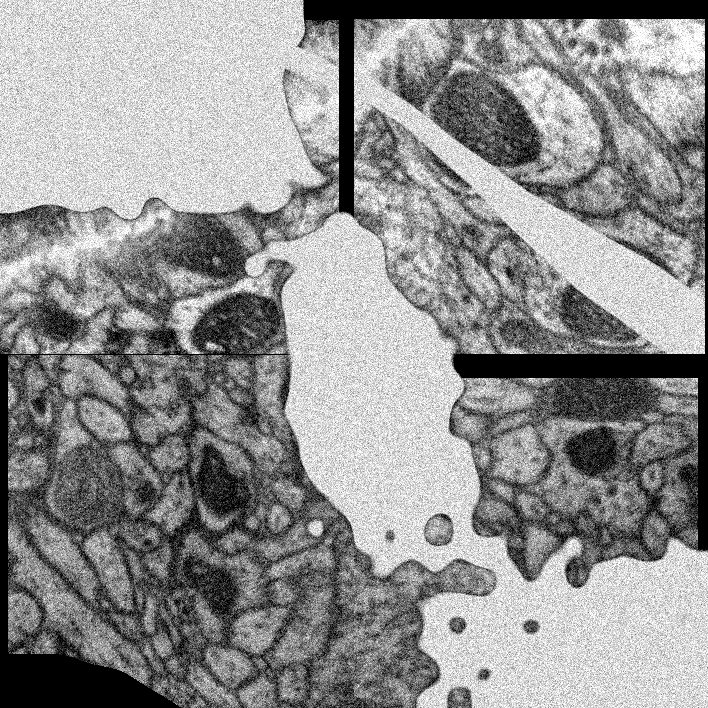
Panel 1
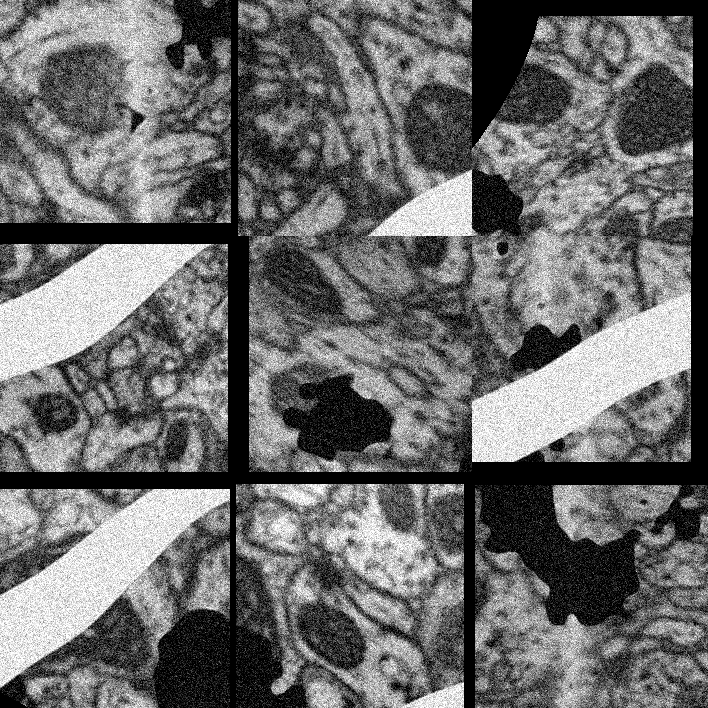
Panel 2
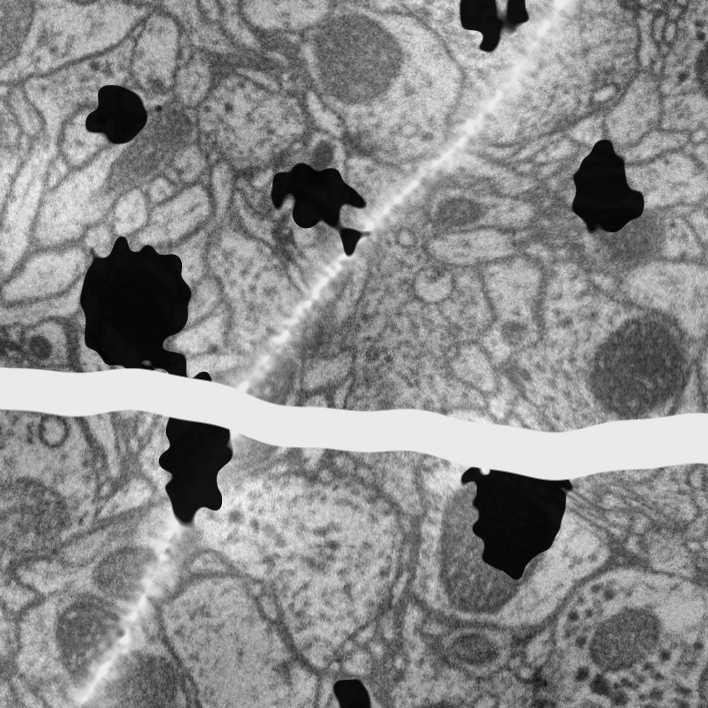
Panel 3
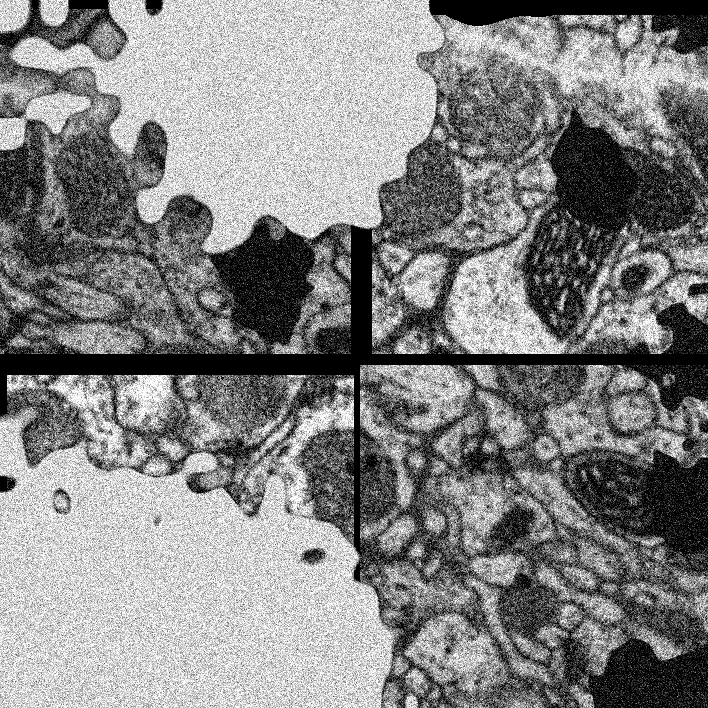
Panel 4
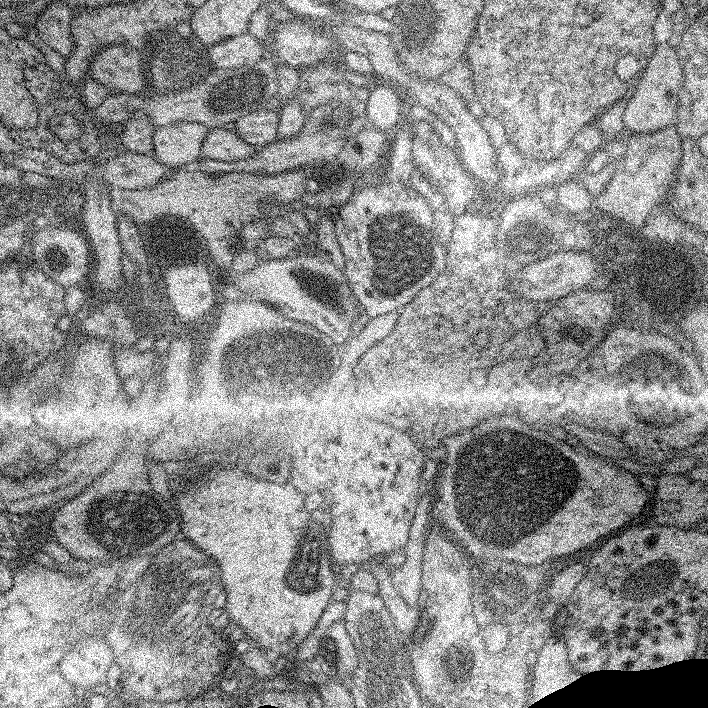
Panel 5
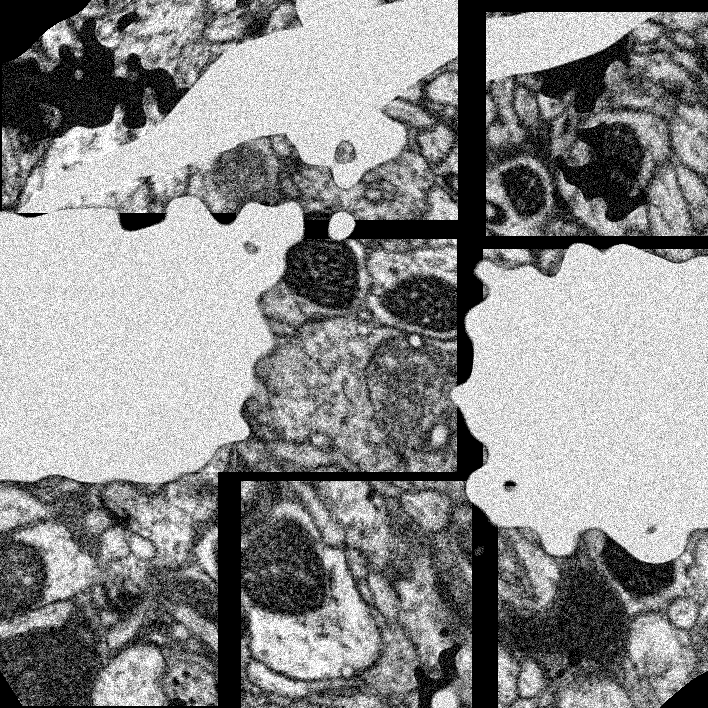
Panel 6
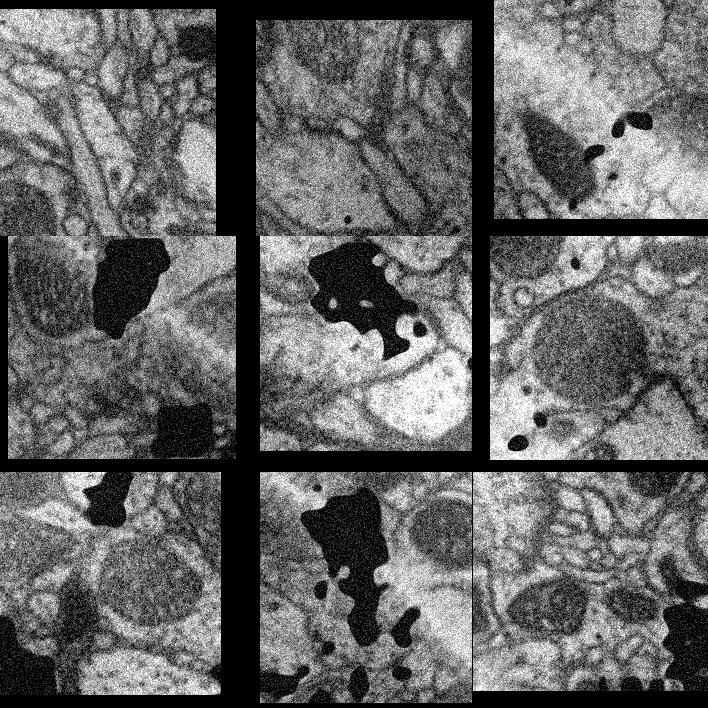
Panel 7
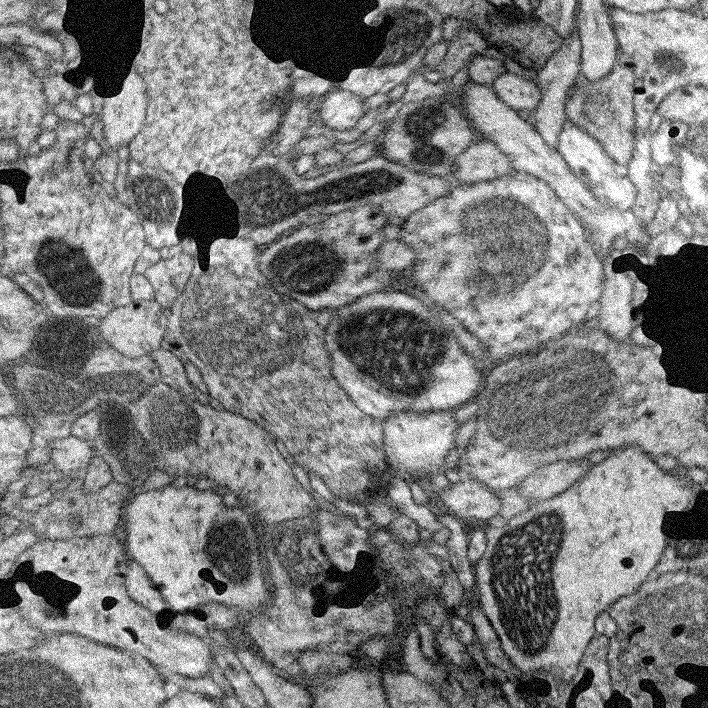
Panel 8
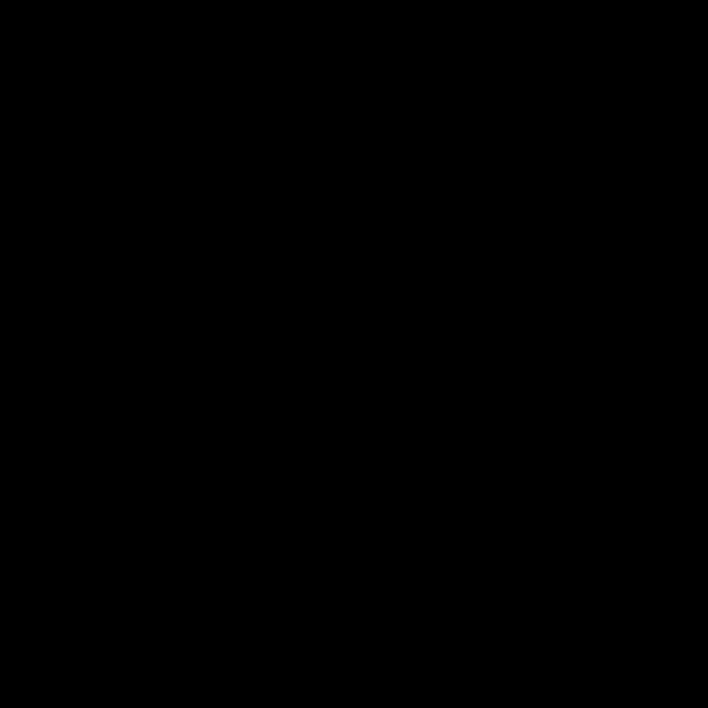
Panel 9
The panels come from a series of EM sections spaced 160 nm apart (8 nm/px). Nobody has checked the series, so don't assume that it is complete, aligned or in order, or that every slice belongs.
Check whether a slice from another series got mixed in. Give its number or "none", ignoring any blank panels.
2

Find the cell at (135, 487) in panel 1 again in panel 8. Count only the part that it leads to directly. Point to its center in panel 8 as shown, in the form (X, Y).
(516, 91)

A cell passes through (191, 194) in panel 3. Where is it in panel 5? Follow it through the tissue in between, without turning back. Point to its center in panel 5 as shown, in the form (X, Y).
(325, 133)

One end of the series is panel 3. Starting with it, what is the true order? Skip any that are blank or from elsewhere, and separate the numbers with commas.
3, 5, 1, 6, 8, 7, 4

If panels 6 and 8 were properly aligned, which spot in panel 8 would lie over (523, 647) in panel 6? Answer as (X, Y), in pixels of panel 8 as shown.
(109, 415)

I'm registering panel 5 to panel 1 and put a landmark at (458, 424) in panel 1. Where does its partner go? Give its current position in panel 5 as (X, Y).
(575, 234)

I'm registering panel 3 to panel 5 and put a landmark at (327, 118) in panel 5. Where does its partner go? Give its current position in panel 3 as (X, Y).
(263, 135)

